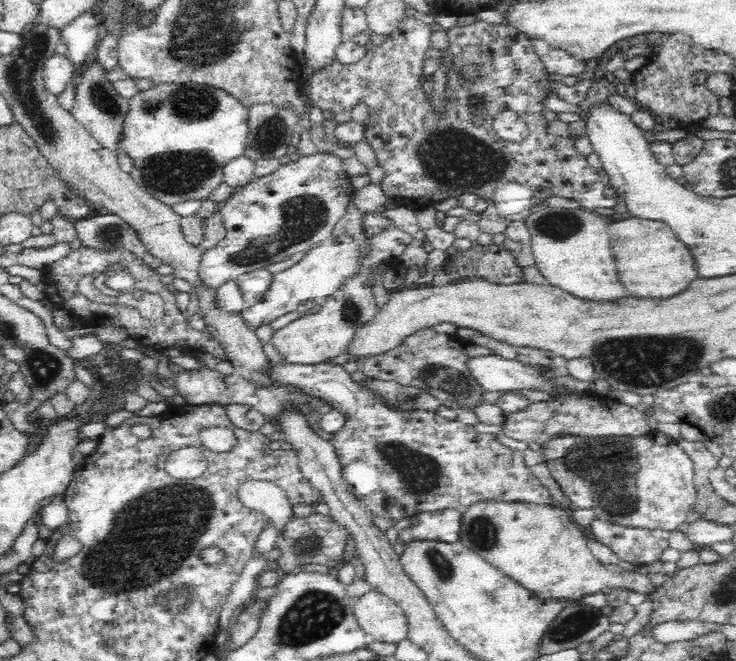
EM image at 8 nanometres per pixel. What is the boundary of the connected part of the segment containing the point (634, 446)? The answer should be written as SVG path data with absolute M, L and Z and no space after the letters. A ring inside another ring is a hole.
M560 431L540 443L540 454L542 454L542 465L546 466L551 480L554 480L554 482L558 484L558 488L560 488L562 496L566 498L566 502L570 502L570 509L590 509L594 513L596 519L613 522L614 524L627 526L628 528L646 528L648 530L660 529L666 531L672 531L678 528L690 513L691 508L689 508L689 506L696 494L693 462L684 454L681 446L678 446L674 440L668 438L663 433L653 431L647 435L635 437L632 435L578 435L568 433L568 431Z

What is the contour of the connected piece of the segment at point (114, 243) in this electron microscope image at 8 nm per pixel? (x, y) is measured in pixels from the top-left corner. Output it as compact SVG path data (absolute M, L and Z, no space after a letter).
M108 213L91 217L73 219L73 229L81 246L110 254L110 252L129 252L138 262L155 269L163 262L150 254L130 228L118 215Z

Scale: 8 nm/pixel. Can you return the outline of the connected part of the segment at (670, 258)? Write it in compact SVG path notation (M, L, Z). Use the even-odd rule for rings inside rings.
M632 216L609 224L617 281L630 296L666 299L682 294L699 276L696 259L665 222Z

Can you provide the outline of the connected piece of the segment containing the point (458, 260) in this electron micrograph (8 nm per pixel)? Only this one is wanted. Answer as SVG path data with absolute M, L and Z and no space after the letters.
M474 242L468 250L457 249L452 254L447 254L444 263L444 272L450 278L451 284L458 282L466 282L466 280L481 280L488 284L506 286L512 284L522 284L528 282L524 267L518 261L518 255L512 247L508 247L506 243L484 245Z

